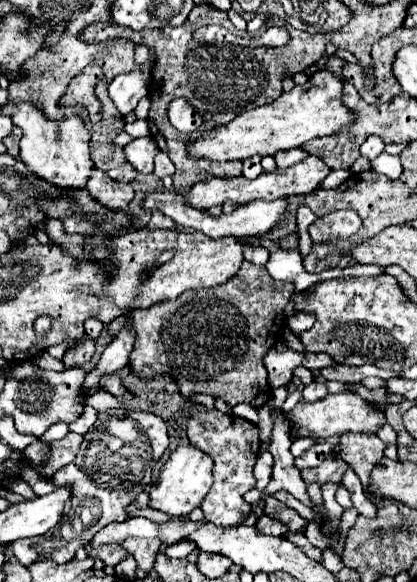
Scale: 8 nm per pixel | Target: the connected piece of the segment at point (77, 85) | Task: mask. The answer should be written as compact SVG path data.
M94 64L86 66L80 74L71 80L66 94L60 100L60 104L62 106L86 108L90 120L98 122L100 120L100 106L98 106L98 102L94 98L94 88L92 88L92 76L94 74L96 74Z

